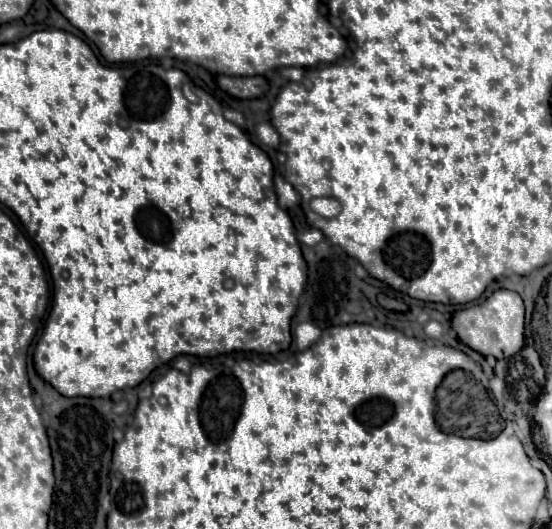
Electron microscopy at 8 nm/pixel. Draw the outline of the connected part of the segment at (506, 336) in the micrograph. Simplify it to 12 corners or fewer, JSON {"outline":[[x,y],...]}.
{"outline":[[497,289],[461,309],[451,327],[485,357],[515,355],[525,341],[519,293]]}

